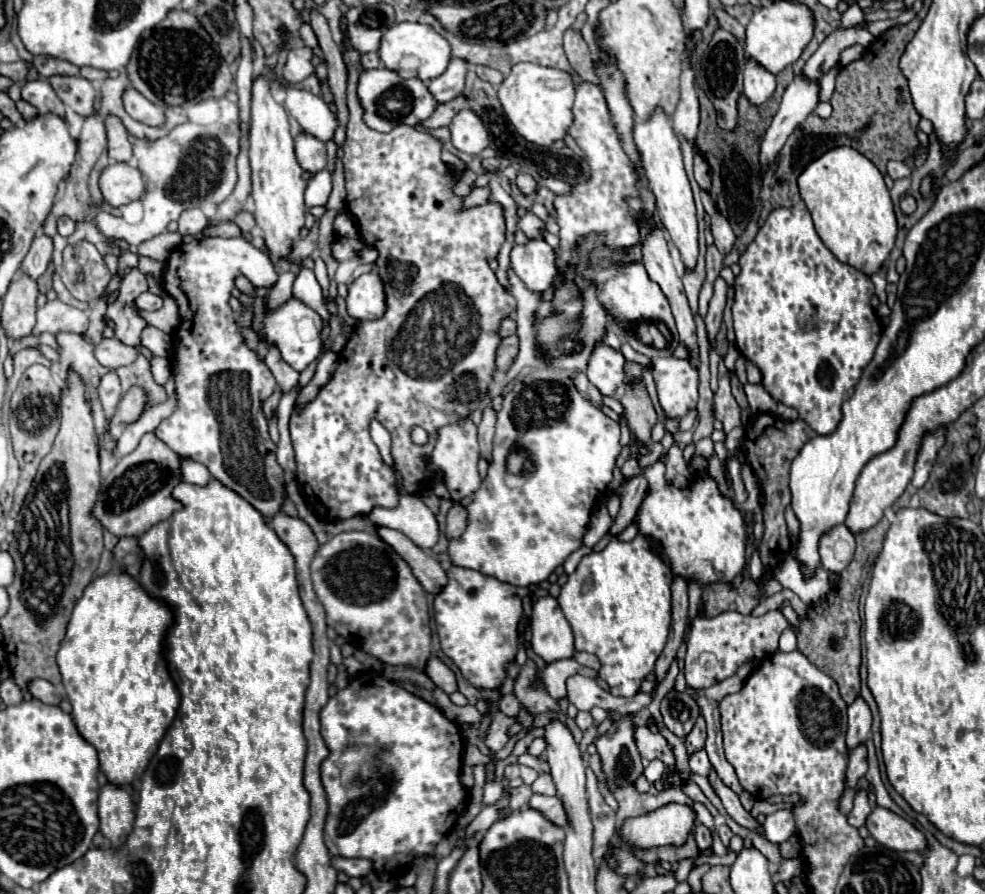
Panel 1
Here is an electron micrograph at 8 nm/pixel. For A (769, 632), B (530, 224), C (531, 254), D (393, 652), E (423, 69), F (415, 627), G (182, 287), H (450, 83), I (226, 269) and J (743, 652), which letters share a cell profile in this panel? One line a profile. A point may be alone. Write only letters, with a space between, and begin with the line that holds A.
A J
B
C
D F
E
G I
H

